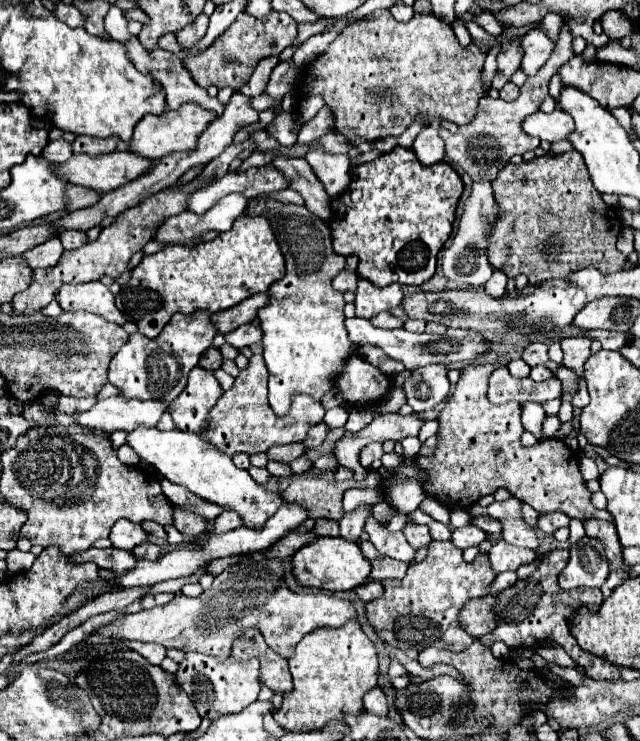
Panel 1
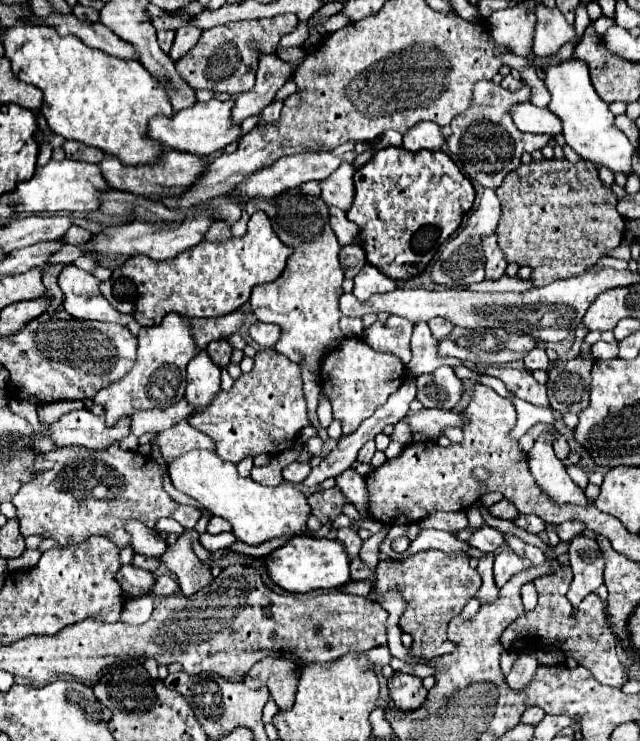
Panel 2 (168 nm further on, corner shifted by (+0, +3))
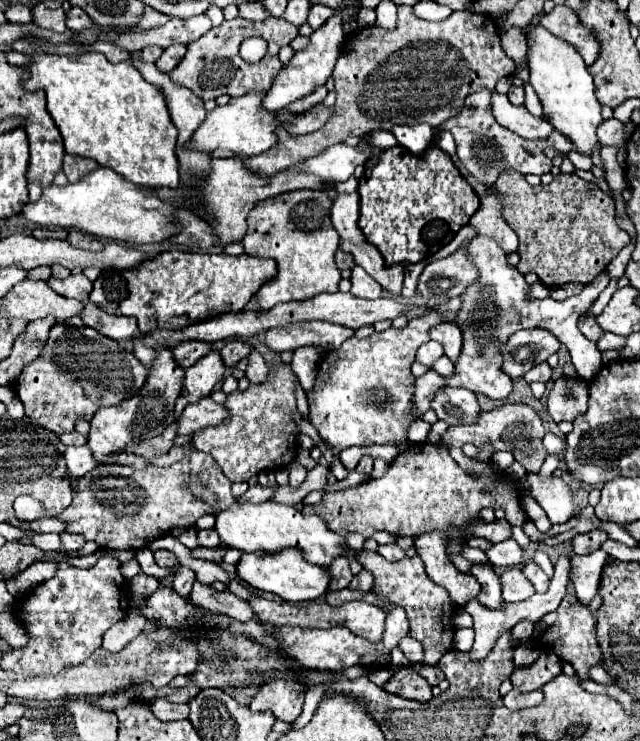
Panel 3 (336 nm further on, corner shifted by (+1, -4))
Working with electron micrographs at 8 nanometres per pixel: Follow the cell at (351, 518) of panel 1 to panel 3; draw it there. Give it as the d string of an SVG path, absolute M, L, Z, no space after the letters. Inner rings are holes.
M340 554L332 564L330 564L330 572L332 572L332 584L330 584L330 590L340 590L340 588L346 588L352 580L352 570L350 570L350 560L348 556Z

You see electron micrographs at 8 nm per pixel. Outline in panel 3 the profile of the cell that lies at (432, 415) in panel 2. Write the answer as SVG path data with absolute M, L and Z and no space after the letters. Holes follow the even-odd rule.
M504 404L492 412L482 412L476 422L472 424L458 424L458 426L448 426L448 430L442 434L440 444L442 446L464 446L464 444L474 444L480 446L484 442L490 442L496 450L512 450L514 458L524 464L528 472L538 472L544 458L548 452L542 446L542 436L546 434L542 420L538 414L524 404Z

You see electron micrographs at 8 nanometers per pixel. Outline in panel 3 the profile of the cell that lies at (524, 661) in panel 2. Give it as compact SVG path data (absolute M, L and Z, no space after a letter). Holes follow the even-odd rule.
M512 690L504 696L504 704L512 710L520 710L520 708L530 708L534 704L540 704L544 700L544 694L540 690L532 690L532 692L520 692L520 690Z

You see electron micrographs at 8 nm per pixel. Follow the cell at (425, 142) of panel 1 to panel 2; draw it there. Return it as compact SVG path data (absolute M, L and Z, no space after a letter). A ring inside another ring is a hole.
M423 121L421 125L415 125L413 129L409 129L409 133L403 135L403 147L407 151L421 151L421 149L429 149L429 151L437 151L443 145L443 137L439 133L439 125L433 125L431 121Z

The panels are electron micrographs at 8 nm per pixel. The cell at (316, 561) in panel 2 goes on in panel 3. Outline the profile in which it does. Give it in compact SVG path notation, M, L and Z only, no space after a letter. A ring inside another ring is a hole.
M284 548L282 552L276 552L276 554L264 554L264 552L242 554L236 568L238 568L240 580L248 582L256 590L272 592L286 602L302 602L302 600L314 600L318 596L324 596L332 580L330 570L318 564L310 564L304 558L304 552L300 548Z

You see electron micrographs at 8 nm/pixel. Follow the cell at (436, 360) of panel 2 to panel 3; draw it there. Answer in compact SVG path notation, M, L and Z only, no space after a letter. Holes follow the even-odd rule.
M430 340L430 342L426 342L426 344L422 344L422 346L418 348L418 352L416 352L416 362L420 362L420 364L432 368L434 362L436 362L438 358L442 358L442 356L444 356L442 344Z

